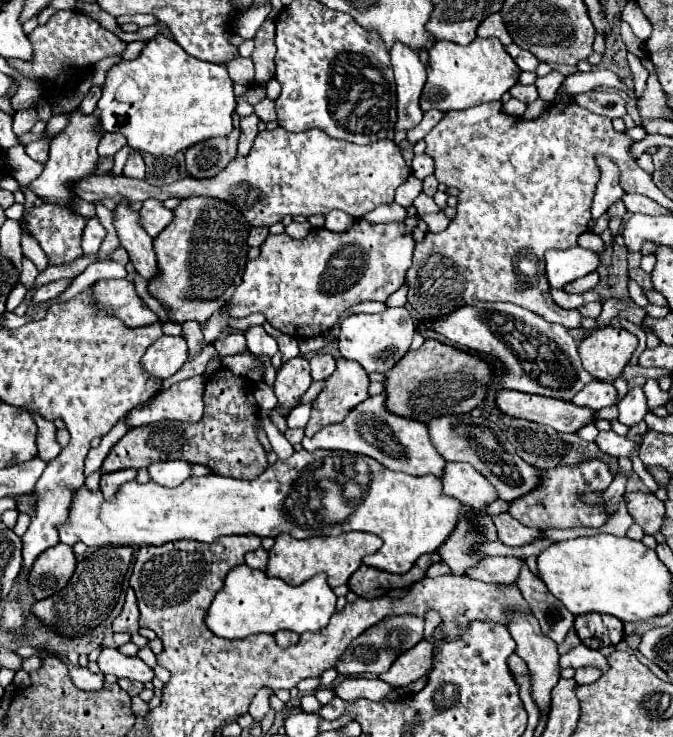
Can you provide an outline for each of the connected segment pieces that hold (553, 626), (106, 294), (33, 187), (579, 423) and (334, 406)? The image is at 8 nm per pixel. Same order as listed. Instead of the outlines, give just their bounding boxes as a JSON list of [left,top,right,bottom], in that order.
[[517,566,573,644],[91,280,159,328],[29,112,101,208],[497,390,595,432],[307,358,369,436]]

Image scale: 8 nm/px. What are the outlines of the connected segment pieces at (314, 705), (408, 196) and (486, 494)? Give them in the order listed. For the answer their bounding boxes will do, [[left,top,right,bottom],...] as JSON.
[[301,694,321,712],[395,176,421,208],[441,462,497,508]]

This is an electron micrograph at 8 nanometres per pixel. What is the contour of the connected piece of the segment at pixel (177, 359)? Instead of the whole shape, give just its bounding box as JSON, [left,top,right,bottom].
[141,336,187,378]

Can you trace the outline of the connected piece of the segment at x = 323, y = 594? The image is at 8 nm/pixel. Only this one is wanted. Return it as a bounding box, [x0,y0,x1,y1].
[205,564,337,640]

